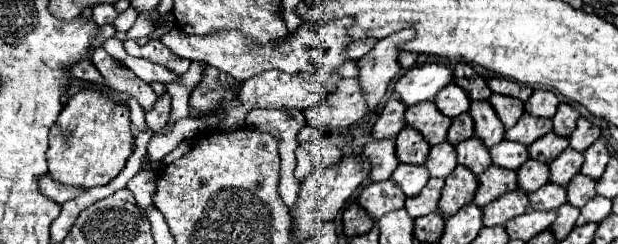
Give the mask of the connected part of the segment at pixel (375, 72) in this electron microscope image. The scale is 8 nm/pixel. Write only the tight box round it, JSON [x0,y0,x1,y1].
[357,29,415,113]

